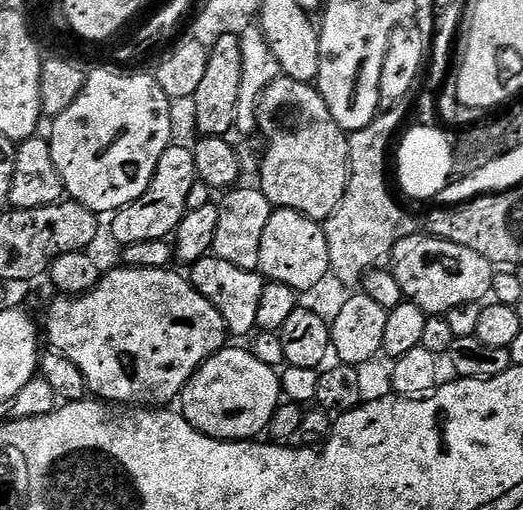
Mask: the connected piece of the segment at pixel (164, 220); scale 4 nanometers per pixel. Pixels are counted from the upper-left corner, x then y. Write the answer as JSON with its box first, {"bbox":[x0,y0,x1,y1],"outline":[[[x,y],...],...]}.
{"bbox":[111,147,198,246],"outline":[[[168,147],[162,154],[146,194],[142,194],[142,198],[130,202],[111,217],[112,236],[120,246],[151,240],[167,241],[183,222],[184,214],[188,211],[186,198],[190,198],[190,186],[194,186],[198,181],[192,148],[176,147]]]}

